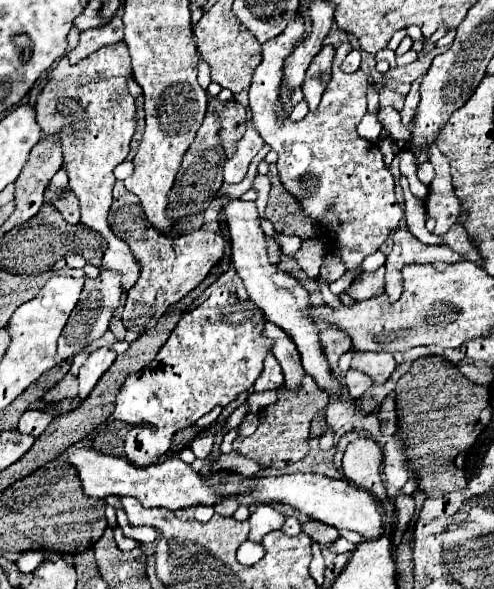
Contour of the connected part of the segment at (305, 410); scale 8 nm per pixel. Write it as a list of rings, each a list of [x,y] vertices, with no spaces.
[[[304,375],[298,389],[292,391],[286,385],[280,385],[276,393],[278,393],[278,401],[264,407],[258,413],[260,423],[256,433],[252,437],[236,437],[232,443],[238,453],[256,461],[262,469],[282,469],[294,461],[300,461],[308,453],[310,421],[314,419],[314,415],[324,413],[332,403],[330,393],[320,389],[310,375]]]

